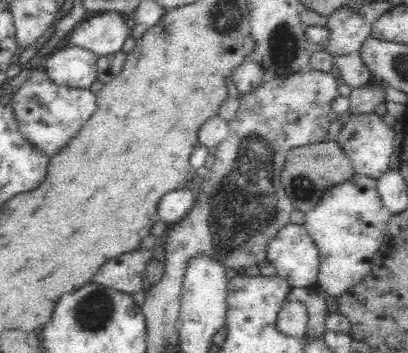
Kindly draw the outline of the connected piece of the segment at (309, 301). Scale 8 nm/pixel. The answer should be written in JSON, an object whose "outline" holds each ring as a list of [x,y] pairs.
{"outline":[[[292,287],[290,289],[290,297],[302,301],[307,306],[309,319],[307,322],[308,330],[306,337],[323,336],[327,330],[324,326],[324,316],[328,312],[328,306],[324,297],[313,287]]]}

